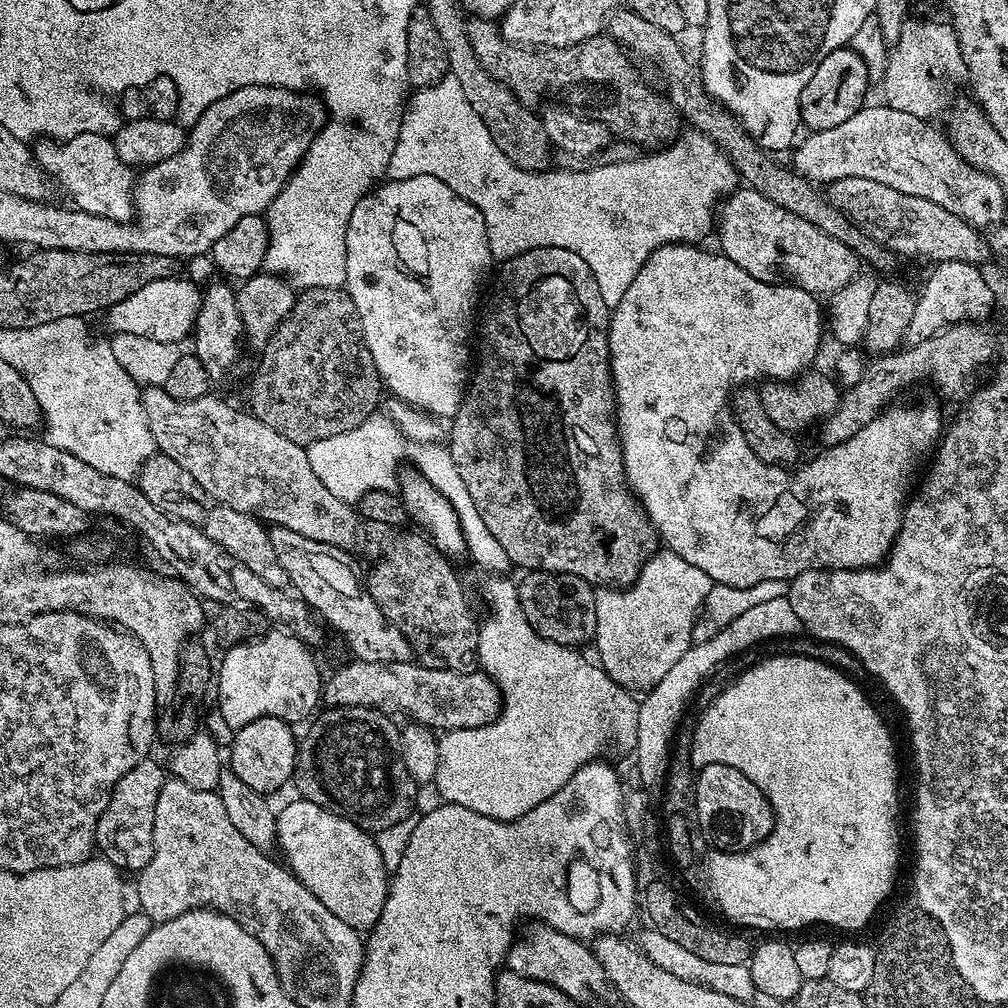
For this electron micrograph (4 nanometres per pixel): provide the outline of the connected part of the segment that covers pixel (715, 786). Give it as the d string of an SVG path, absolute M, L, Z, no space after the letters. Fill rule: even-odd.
M715 764L699 769L696 775L696 789L694 795L697 798L697 806L700 814L695 818L695 823L700 826L700 832L712 843L711 847L725 852L739 852L745 848L750 848L754 844L762 843L772 832L772 807L767 798L758 790L758 786L744 780L740 772L735 772L732 768L718 768Z

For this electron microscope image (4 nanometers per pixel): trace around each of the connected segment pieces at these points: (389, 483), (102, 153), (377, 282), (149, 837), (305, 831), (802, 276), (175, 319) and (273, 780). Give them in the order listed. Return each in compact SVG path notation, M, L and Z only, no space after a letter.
M369 418L354 426L354 430L307 445L310 466L314 466L314 474L318 474L322 486L326 486L334 498L342 498L350 505L355 505L368 492L392 490L398 484L396 459L400 456L401 429L388 420L376 419Z
M87 132L63 142L40 138L35 141L34 155L49 181L77 200L79 211L121 222L133 219L134 172L122 158L118 158L115 143L107 135Z
M419 176L418 178L381 182L361 198L358 206L354 206L354 214L350 214L350 226L346 226L346 282L344 288L358 310L364 341L370 350L370 358L374 358L374 366L378 370L383 387L387 391L389 388L405 405L411 405L432 418L438 418L438 416L451 418L456 415L460 404L464 401L464 393L470 379L470 337L474 332L473 320L478 312L475 288L483 282L484 271L487 270L488 264L492 263L492 251L486 238L486 222L482 218L482 214L474 205L466 202L466 198L454 194L454 190L450 190L450 186L446 186L446 182L438 182L438 178Z
M152 759L138 762L134 770L126 770L126 774L118 778L108 793L106 810L102 810L102 818L98 818L96 848L99 855L125 874L139 874L154 854L154 806L158 806L158 794L162 794L166 768L161 761L159 764Z
M295 799L275 813L276 843L284 851L287 867L334 918L342 918L351 928L370 930L382 914L390 883L375 835L314 802Z
M747 186L737 187L736 191L724 197L718 205L718 232L720 228L719 251L730 262L742 266L746 274L759 280L775 281L781 272L781 277L787 278L798 288L804 288L813 294L820 292L835 293L847 289L848 283L856 276L858 257L851 252L838 238L830 238L830 234L822 234L818 226L806 222L806 218L798 218L798 214L790 214L790 210L782 210L782 206L770 202L770 198L762 198L758 190Z
M162 278L158 282L150 282L142 286L142 290L134 290L130 298L118 302L114 307L107 309L108 324L113 333L129 332L142 334L146 338L154 338L154 342L179 345L193 335L200 309L202 292L197 285L187 278Z
M267 716L254 718L254 722L246 722L246 726L235 729L230 749L230 767L251 790L271 794L270 792L278 791L287 780L289 783L293 779L296 771L298 736L292 733L292 728L293 725L289 721Z

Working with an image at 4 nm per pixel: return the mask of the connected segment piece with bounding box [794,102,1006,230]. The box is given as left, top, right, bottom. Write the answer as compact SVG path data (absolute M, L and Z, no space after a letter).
M883 102L871 104L839 126L812 132L805 140L803 137L794 148L797 175L816 186L842 178L870 178L870 182L882 182L882 186L902 190L902 194L938 202L942 210L958 214L977 230L985 230L1003 218L1006 193L1002 186L990 174L965 162L941 129L939 132L932 125L935 123Z

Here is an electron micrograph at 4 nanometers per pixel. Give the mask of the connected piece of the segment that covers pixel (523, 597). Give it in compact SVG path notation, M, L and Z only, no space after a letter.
M529 571L516 584L516 593L524 611L524 617L532 629L542 638L559 644L584 646L595 634L595 600L593 585L582 578L565 572Z

